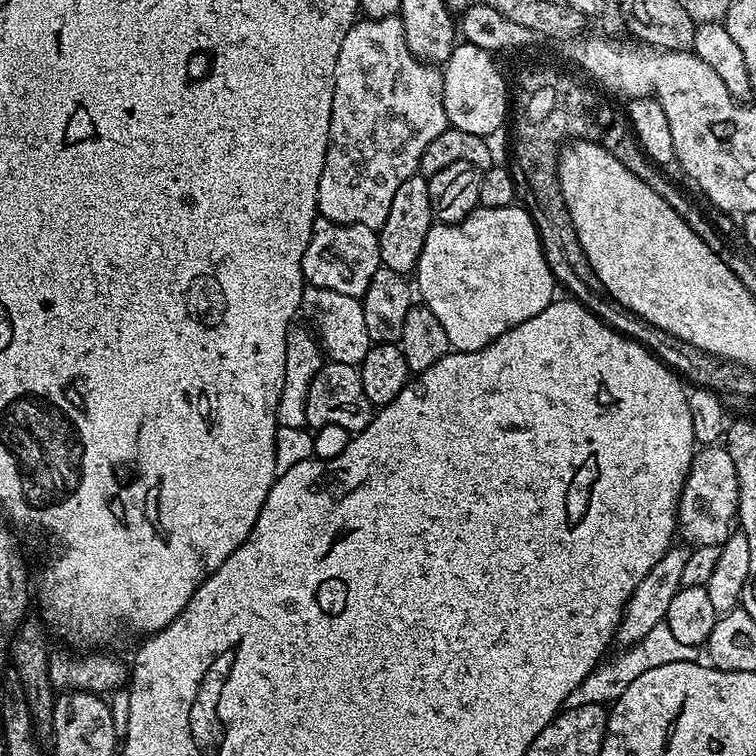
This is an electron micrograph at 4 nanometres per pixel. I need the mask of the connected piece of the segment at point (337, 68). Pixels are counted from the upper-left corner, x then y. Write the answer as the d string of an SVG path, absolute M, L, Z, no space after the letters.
M399 15L386 16L377 20L367 18L357 19L352 29L342 38L338 50L338 62L334 66L334 98L332 99L332 113L330 114L330 134L328 135L328 149L326 150L326 162L322 166L322 178L318 178L318 198L316 199L316 211L323 219L339 224L358 224L361 228L379 230L386 222L386 214L390 214L390 202L394 202L394 194L398 186L406 178L417 175L422 150L438 138L450 126L446 118L446 106L442 102L443 71L418 57L406 46L406 38L402 30L402 22Z

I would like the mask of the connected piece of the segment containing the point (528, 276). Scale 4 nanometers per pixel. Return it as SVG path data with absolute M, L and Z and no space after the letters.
M509 206L500 209L490 209L477 207L476 211L467 216L465 220L461 220L458 224L442 224L433 223L431 230L426 234L426 242L422 246L422 254L416 263L416 271L414 273L414 288L422 299L423 307L428 308L434 318L438 318L438 322L442 322L442 330L446 330L446 338L449 345L458 352L480 352L490 342L494 342L502 334L506 334L506 330L510 330L514 326L526 322L526 318L534 318L534 314L542 314L542 310L546 310L546 306L552 303L554 293L554 277L551 272L551 263L549 257L544 257L545 245L542 243L542 237L537 229L536 222L533 220L533 214L527 207L516 208L517 206Z

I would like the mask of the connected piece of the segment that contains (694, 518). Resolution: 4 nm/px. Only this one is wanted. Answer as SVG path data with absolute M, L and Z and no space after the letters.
M715 444L697 449L680 490L680 504L676 507L678 536L688 546L717 546L732 534L740 511L740 483L733 458L727 447Z

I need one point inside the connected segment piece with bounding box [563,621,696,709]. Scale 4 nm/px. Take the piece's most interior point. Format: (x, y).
(605, 684)

